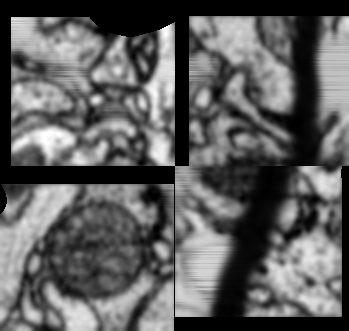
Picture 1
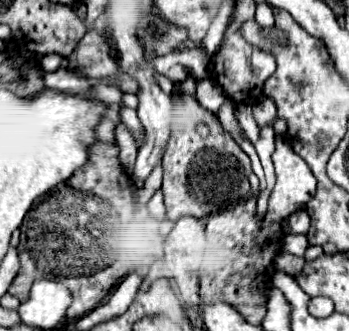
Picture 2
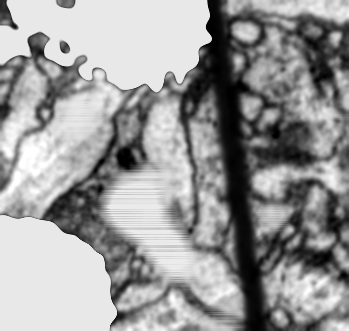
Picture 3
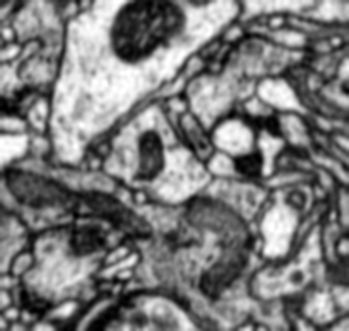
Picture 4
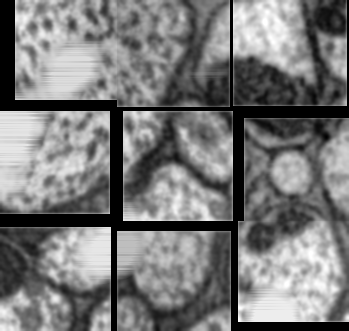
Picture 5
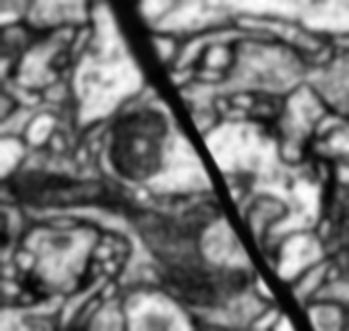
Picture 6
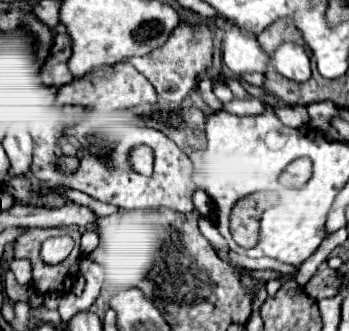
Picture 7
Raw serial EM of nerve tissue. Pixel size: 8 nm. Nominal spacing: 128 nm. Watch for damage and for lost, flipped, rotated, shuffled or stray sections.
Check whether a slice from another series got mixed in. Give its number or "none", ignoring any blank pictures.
5

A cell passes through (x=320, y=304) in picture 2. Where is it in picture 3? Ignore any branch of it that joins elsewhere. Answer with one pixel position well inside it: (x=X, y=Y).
(x=278, y=318)

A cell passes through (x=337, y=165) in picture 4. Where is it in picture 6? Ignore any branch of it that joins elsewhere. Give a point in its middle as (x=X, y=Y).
(x=296, y=121)

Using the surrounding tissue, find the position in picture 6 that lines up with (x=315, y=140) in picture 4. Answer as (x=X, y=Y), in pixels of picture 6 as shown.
(x=301, y=156)

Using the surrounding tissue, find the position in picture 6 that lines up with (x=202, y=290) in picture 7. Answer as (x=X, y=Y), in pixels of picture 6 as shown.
(x=213, y=291)

